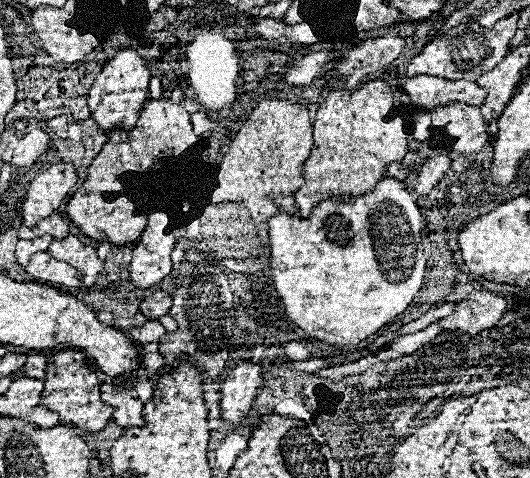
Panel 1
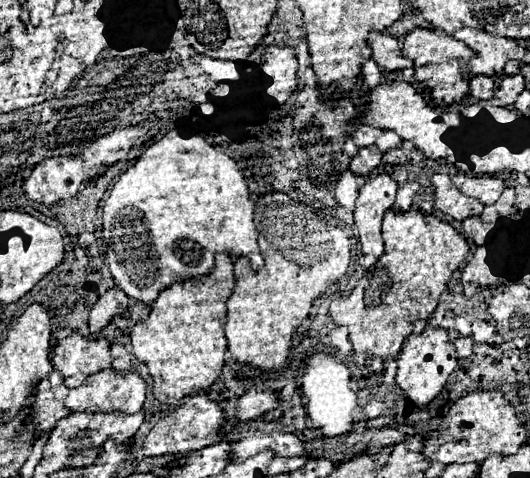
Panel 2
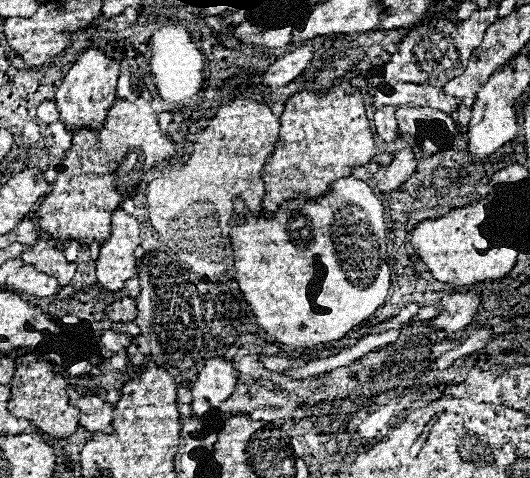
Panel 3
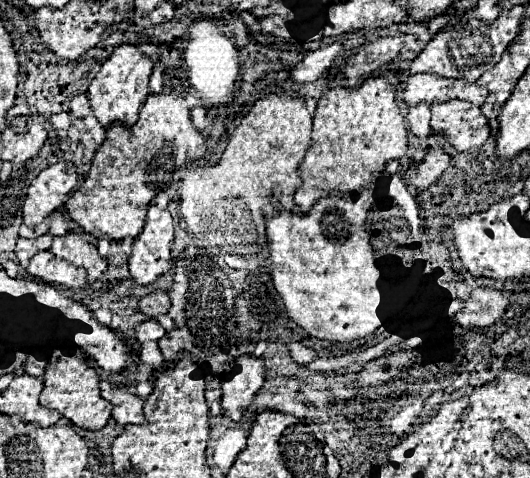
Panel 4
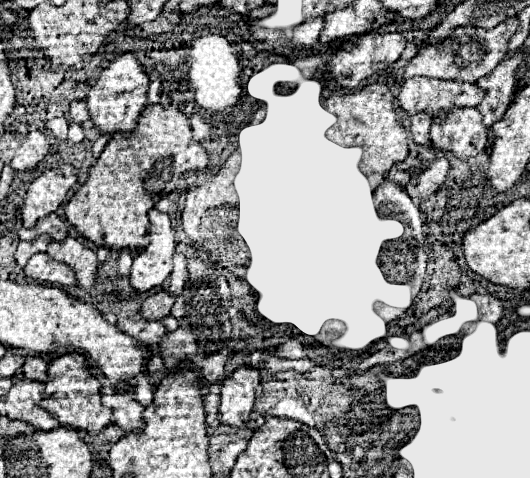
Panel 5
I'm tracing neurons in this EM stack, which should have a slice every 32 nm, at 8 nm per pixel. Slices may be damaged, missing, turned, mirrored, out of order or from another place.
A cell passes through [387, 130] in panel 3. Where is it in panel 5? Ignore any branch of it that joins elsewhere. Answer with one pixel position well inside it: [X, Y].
[420, 125]

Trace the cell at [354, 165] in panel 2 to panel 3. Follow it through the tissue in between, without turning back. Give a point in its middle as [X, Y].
[125, 311]

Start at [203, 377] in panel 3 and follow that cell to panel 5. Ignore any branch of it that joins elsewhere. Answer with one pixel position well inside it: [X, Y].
[238, 394]

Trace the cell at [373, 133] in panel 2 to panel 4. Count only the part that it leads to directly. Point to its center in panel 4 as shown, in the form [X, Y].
[150, 331]

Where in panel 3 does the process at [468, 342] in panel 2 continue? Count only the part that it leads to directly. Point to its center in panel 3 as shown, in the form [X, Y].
[48, 113]

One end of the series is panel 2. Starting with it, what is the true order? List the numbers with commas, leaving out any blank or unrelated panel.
2, 5, 1, 4, 3

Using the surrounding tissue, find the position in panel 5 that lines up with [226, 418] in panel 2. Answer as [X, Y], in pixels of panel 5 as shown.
[320, 64]

